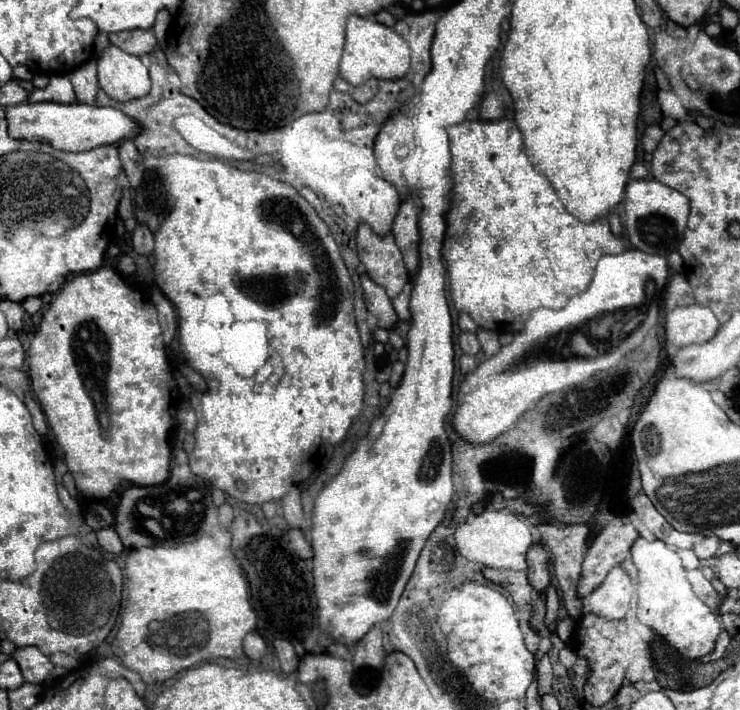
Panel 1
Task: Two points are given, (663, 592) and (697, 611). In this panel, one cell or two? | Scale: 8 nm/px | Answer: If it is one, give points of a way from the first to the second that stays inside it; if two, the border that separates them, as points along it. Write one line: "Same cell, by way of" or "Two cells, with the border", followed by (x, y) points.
Same cell, by way of (696, 609)

